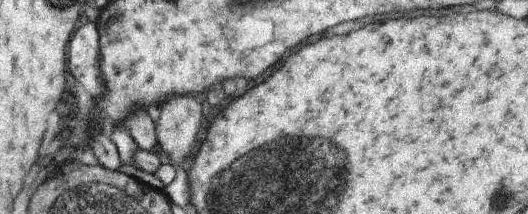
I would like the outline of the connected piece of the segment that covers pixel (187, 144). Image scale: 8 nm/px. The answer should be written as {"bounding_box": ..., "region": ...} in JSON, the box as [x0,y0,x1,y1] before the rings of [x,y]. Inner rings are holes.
{"bounding_box":[156,96,204,168],"region":[[[194,96],[172,98],[160,110],[160,124],[156,124],[156,132],[162,154],[170,156],[174,168],[182,166],[192,154],[197,154],[194,148],[196,148],[196,144],[201,144],[200,140],[204,136],[204,106]]]}

